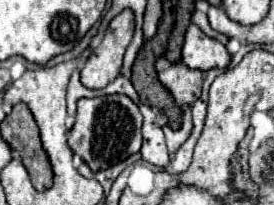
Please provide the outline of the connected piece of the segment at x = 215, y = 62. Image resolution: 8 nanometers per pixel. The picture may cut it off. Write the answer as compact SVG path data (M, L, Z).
M192 23L184 37L182 61L190 69L200 69L200 71L226 69L230 63L230 53L220 41L204 35L200 27Z

